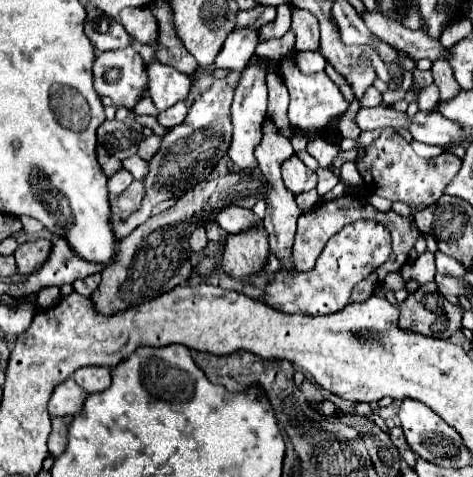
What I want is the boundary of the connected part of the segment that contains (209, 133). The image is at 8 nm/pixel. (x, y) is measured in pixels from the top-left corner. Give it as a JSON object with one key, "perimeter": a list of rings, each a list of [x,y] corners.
{"perimeter":[[[217,79],[205,93],[201,93],[193,107],[189,109],[187,119],[173,127],[161,143],[157,155],[149,161],[149,175],[145,177],[147,195],[141,207],[123,221],[113,221],[113,231],[117,237],[127,237],[135,227],[145,223],[151,215],[151,209],[171,197],[185,195],[197,181],[205,181],[213,167],[219,163],[221,157],[227,155],[227,147],[231,145],[231,99],[235,87],[227,83],[227,79]]]}

